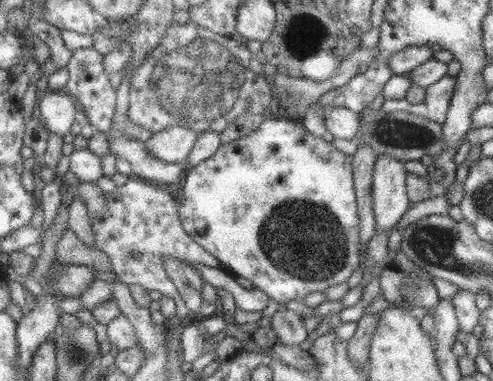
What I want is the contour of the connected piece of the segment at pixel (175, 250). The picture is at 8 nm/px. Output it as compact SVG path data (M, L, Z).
M131 179L124 186L108 193L108 212L96 216L92 221L95 232L95 248L105 252L113 261L114 274L125 284L140 284L147 290L157 290L174 299L176 315L174 321L192 318L192 310L166 269L167 259L177 259L183 263L203 263L217 268L222 262L202 248L182 225L180 203L169 186L145 179Z

